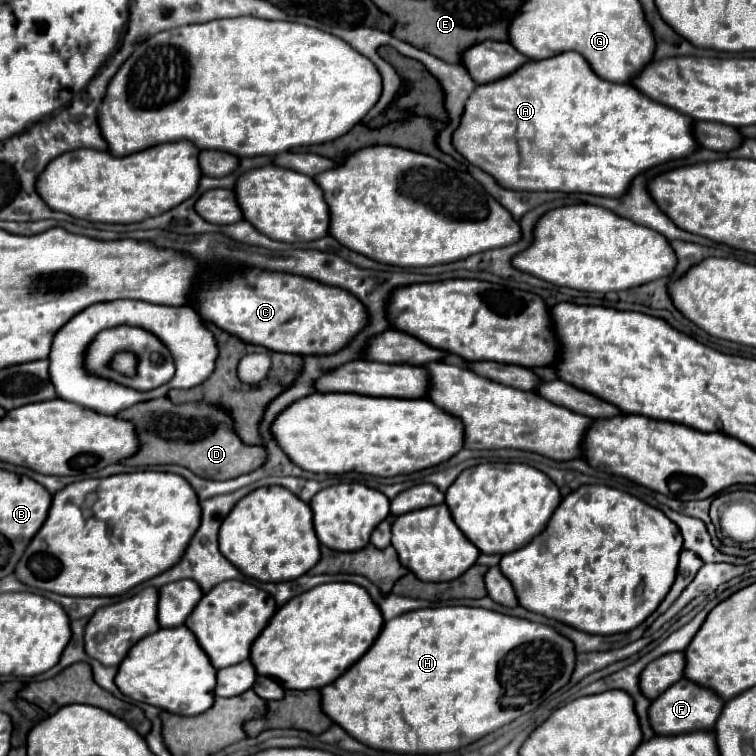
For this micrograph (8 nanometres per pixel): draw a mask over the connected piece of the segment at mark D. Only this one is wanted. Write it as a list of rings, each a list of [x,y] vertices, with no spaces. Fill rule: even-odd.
[[[168,397],[142,401],[124,409],[116,415],[118,419],[130,421],[136,429],[136,439],[140,443],[138,451],[132,457],[122,459],[120,463],[130,467],[146,467],[146,465],[182,465],[192,473],[206,479],[234,479],[244,473],[254,471],[266,459],[266,451],[262,447],[244,445],[232,429],[232,419],[222,407],[216,405],[174,405]],[[160,435],[176,435],[176,437],[160,437]]]

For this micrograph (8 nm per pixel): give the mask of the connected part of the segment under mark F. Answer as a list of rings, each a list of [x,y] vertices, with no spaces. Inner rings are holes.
[[[684,677],[678,683],[674,683],[668,691],[664,691],[658,699],[652,701],[648,715],[656,735],[678,735],[690,731],[712,731],[718,715],[722,713],[722,707],[724,701],[720,695]]]

